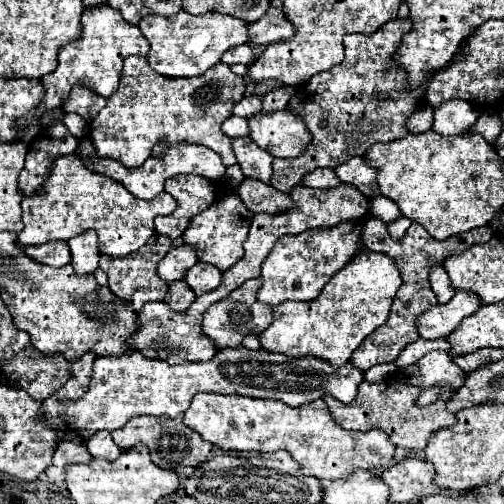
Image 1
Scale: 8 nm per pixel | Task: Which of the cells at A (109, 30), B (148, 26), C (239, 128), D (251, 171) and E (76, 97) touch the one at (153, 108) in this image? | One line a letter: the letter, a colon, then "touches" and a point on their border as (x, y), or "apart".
A: touches (121, 71)
B: touches (177, 77)
C: touches (222, 130)
D: touches (233, 151)
E: touches (98, 112)

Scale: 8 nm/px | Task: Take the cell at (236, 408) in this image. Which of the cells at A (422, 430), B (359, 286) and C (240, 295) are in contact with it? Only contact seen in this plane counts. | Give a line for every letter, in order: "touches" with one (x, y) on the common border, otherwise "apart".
A: touches (355, 429)
B: apart
C: apart

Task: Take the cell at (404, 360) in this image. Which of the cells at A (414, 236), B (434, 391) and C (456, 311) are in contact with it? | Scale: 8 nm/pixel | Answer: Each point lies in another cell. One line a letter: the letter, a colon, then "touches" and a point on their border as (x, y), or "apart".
A: touches (405, 347)
B: touches (424, 354)
C: touches (432, 339)

